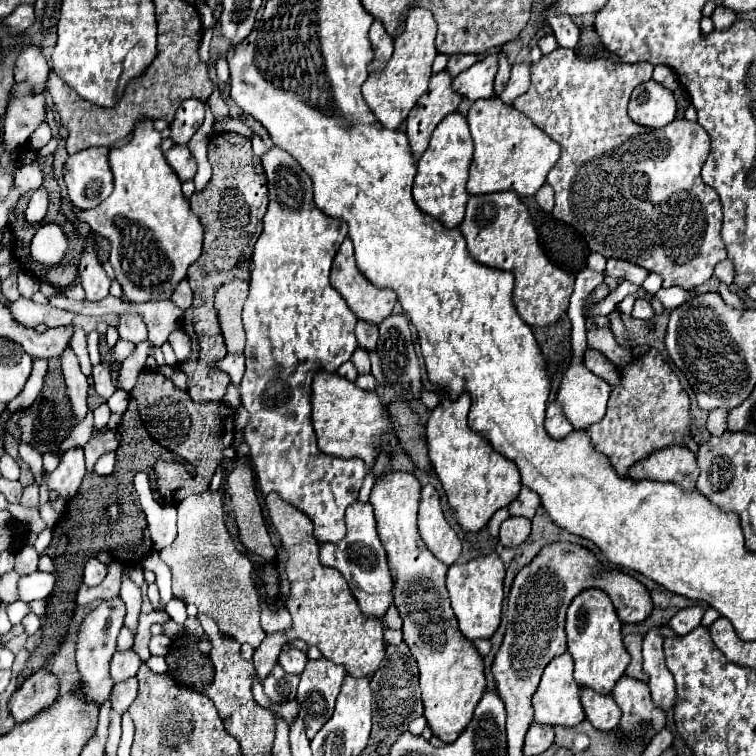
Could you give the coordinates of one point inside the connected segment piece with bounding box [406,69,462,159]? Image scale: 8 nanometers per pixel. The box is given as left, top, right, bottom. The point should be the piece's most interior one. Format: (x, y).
(440, 99)

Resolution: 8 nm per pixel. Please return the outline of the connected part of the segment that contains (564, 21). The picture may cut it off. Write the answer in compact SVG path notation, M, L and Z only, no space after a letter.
M550 17L550 27L554 31L554 37L558 39L560 47L574 49L580 41L580 29L572 23L570 17Z

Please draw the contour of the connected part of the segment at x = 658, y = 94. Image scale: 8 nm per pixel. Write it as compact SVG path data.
M656 81L640 83L632 93L628 115L638 125L664 127L676 115L674 93Z

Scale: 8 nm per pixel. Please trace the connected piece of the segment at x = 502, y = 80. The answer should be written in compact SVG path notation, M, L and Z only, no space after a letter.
M500 53L500 69L496 73L496 81L494 81L494 93L500 95L504 91L504 87L508 85L508 77L510 77L510 65L506 61L506 55Z

